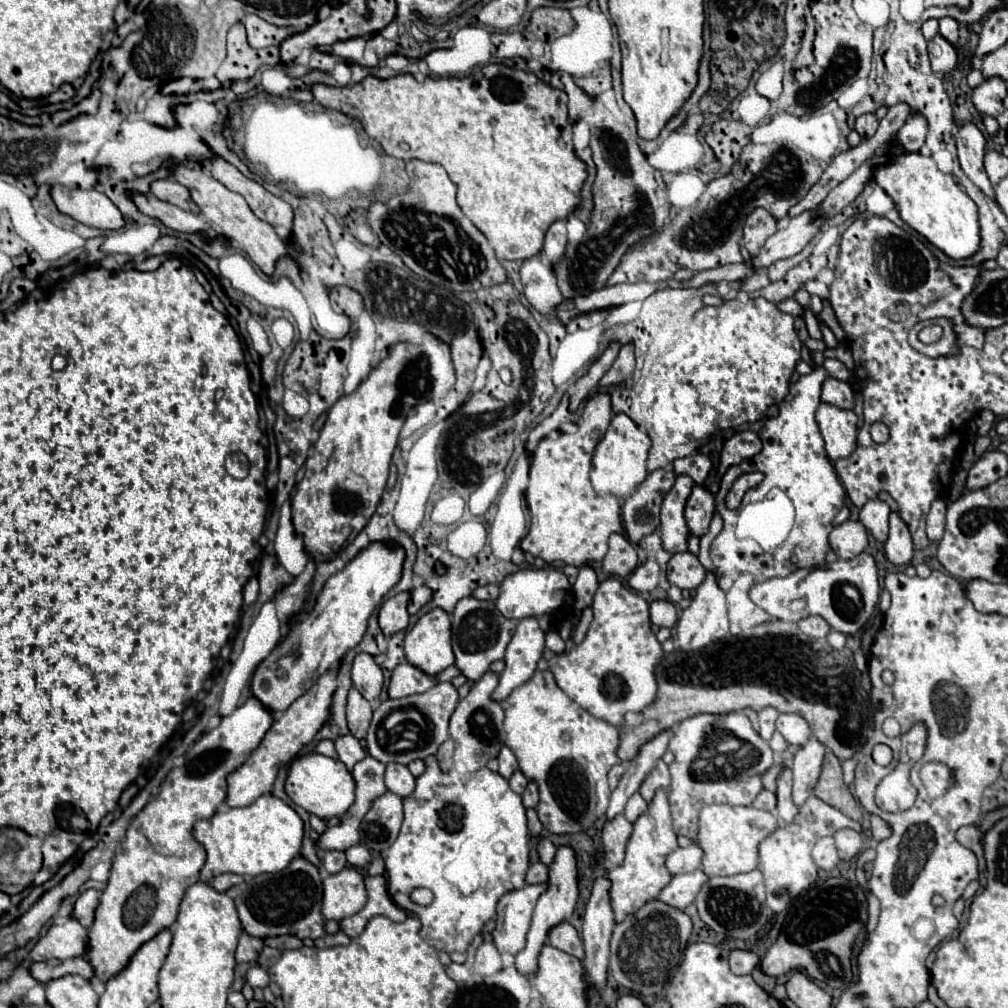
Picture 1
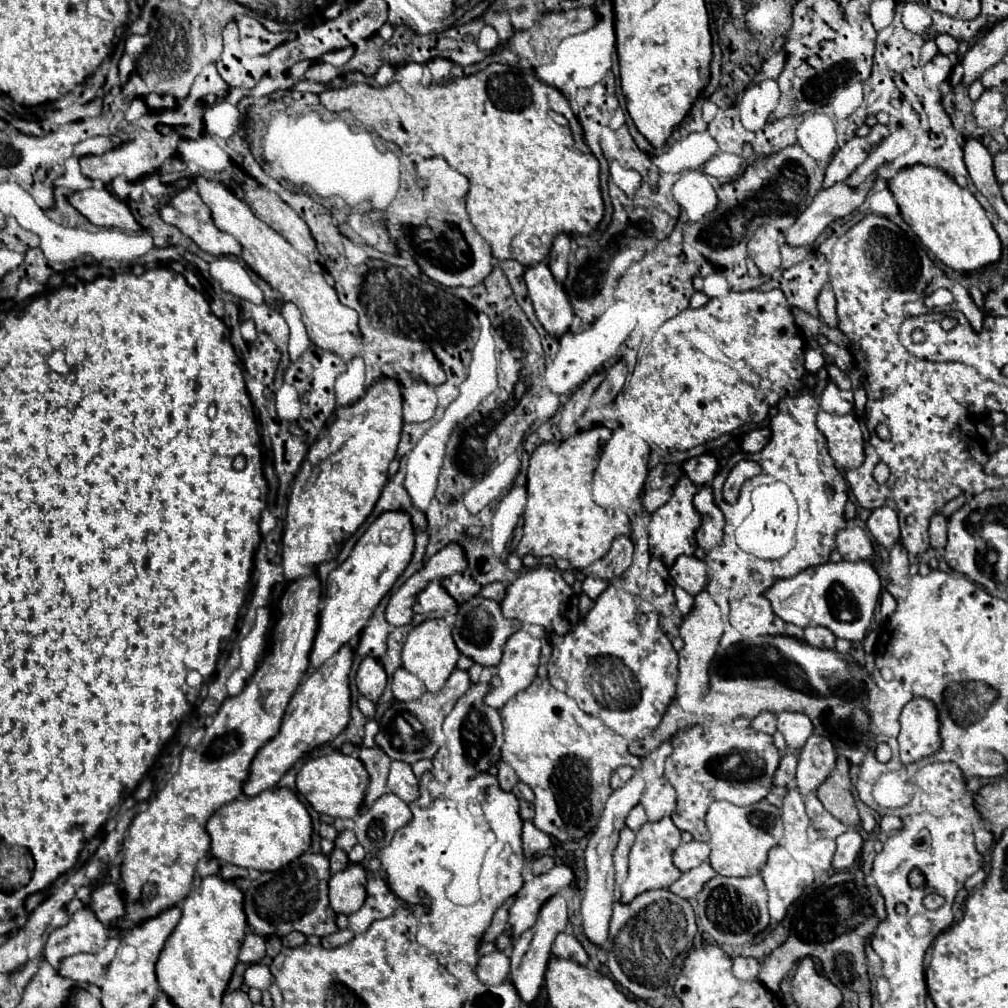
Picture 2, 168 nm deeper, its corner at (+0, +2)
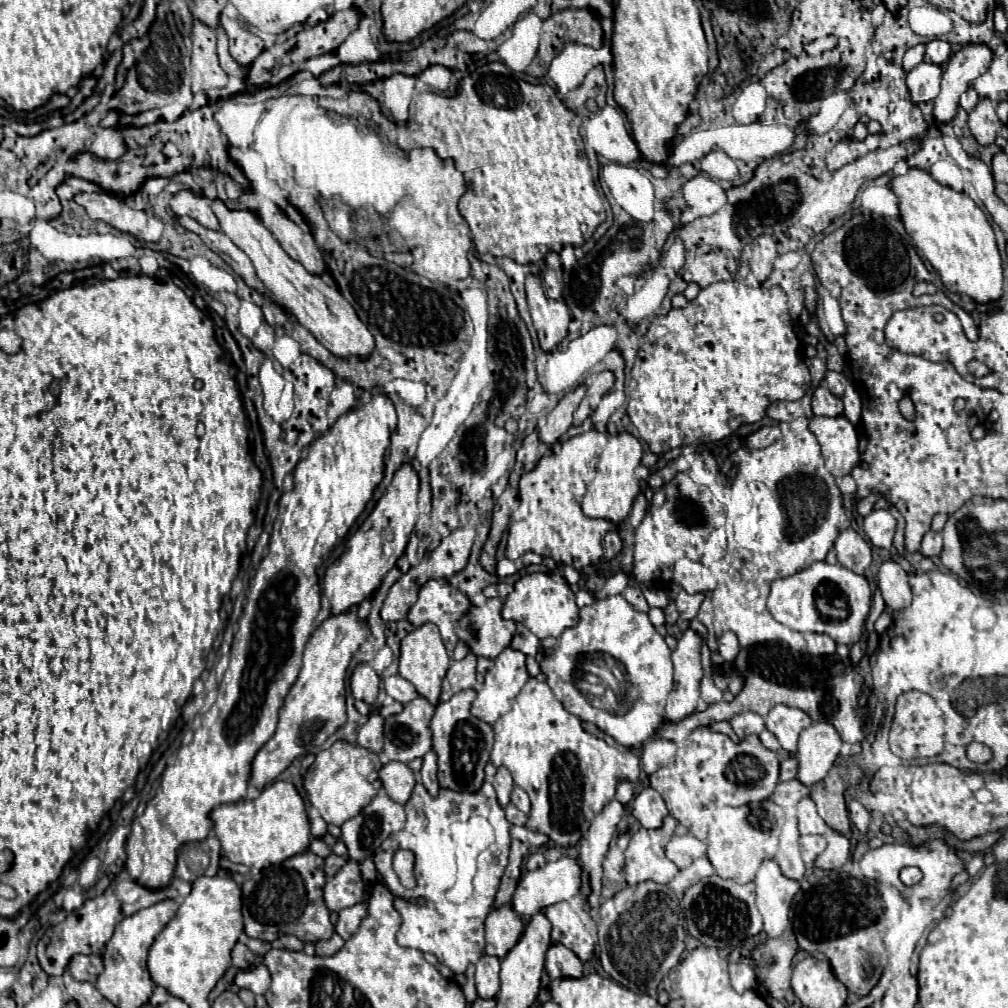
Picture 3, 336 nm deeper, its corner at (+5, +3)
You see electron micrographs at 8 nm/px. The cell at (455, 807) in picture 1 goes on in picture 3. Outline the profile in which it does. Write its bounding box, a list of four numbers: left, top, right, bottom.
[372,781,510,975]

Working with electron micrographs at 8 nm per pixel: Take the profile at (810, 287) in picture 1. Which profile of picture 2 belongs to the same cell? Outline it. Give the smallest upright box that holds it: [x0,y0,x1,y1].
[817,286,837,326]

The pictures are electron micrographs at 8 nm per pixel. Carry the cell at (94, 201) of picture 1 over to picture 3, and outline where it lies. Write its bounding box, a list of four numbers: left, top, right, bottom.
[74,193,162,243]

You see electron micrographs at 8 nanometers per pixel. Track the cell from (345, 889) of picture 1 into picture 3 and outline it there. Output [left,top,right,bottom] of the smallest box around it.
[324,859,364,911]

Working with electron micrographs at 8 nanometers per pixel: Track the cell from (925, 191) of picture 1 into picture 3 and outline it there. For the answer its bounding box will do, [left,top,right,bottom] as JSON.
[892,169,1002,303]

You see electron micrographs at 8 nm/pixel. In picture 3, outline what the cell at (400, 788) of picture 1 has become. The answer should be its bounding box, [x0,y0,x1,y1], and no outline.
[378,761,416,805]

